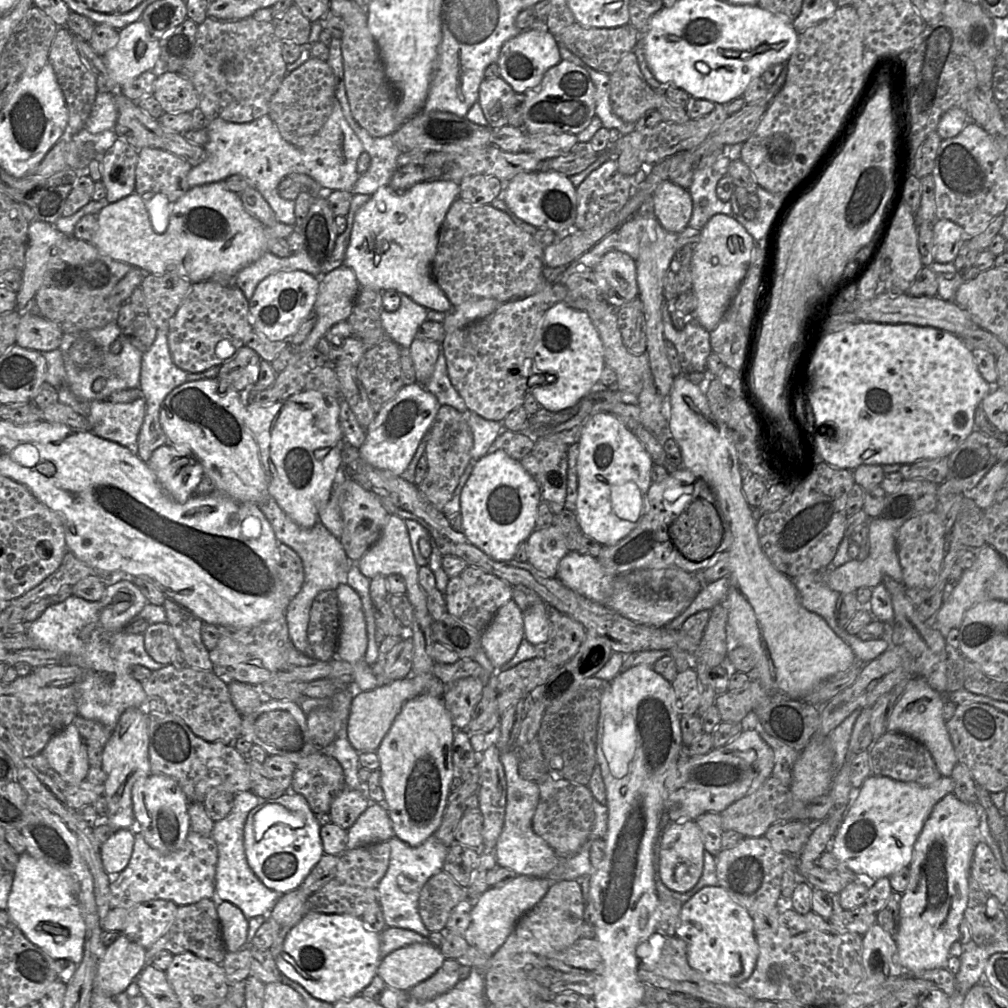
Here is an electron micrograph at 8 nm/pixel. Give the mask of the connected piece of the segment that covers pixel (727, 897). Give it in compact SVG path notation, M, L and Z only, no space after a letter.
M706 886L683 903L675 935L686 944L687 961L704 979L737 986L753 972L759 946L750 913L722 886Z

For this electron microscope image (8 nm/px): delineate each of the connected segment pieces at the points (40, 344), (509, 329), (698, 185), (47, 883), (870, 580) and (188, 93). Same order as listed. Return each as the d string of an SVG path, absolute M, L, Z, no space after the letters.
M20 312L16 344L30 350L48 352L59 349L63 331L56 323L39 314Z
M531 295L504 302L486 318L445 333L440 344L448 375L469 411L502 422L512 410L523 405L531 389L528 380L533 375L534 337L546 311L547 305Z
M722 154L711 166L695 169L692 185L688 191L693 201L693 211L688 226L701 230L716 214L732 215L730 201L717 197L718 181L727 175L730 158Z
M27 852L20 854L6 910L26 938L53 959L66 958L77 965L82 962L86 924L74 883L66 873Z
M882 518L869 519L868 523L869 555L864 560L853 559L840 567L828 567L820 572L820 580L830 589L838 593L855 592L861 587L874 588L885 578L891 578L902 583L903 574L900 566L896 540L897 530Z
M175 72L158 74L152 95L166 113L192 113L199 106L198 94L193 84Z

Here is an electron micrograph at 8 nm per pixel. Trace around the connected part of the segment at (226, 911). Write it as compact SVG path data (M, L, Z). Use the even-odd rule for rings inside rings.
M218 901L223 941L228 952L236 952L246 943L249 919L235 905L227 901Z

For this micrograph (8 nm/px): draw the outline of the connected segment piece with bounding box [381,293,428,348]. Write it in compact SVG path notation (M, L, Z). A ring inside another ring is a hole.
M400 293L400 300L396 311L381 313L381 322L387 335L400 348L409 348L419 326L426 320L428 309L403 293Z

